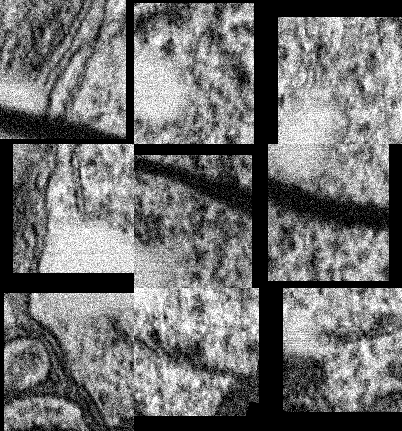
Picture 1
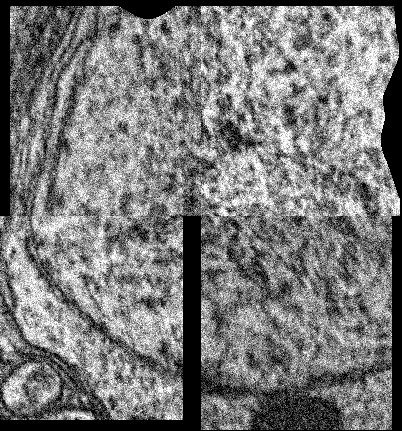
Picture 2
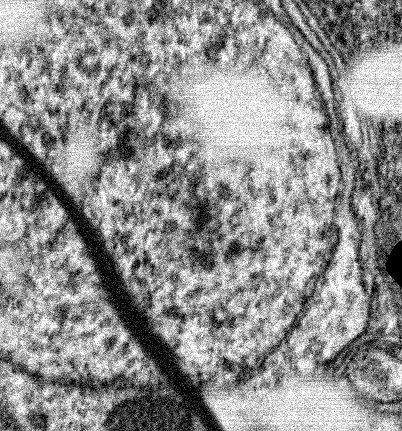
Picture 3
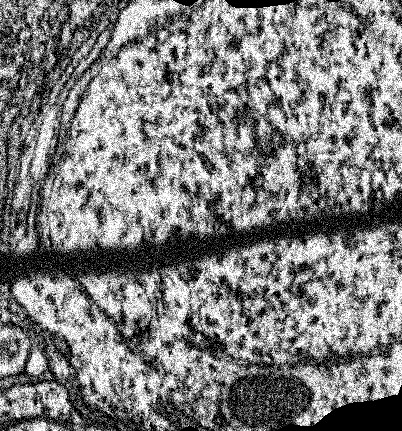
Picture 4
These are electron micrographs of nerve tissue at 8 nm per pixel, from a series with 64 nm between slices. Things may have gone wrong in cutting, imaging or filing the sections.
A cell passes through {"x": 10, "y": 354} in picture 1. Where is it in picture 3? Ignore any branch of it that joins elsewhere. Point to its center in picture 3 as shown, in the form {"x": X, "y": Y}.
{"x": 377, "y": 377}

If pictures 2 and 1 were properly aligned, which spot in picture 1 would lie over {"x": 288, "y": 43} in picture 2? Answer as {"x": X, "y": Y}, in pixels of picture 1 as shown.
{"x": 338, "y": 74}

